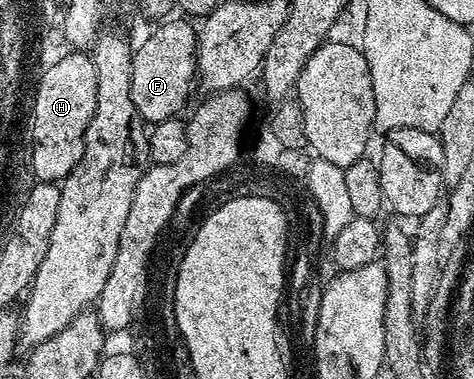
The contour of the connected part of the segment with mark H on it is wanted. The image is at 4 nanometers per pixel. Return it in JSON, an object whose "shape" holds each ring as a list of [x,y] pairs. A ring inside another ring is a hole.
{"shape":[[[81,54],[67,57],[45,76],[38,94],[36,113],[36,154],[34,165],[40,175],[39,182],[65,181],[65,178],[79,164],[85,147],[87,124],[95,110],[95,67]]]}

